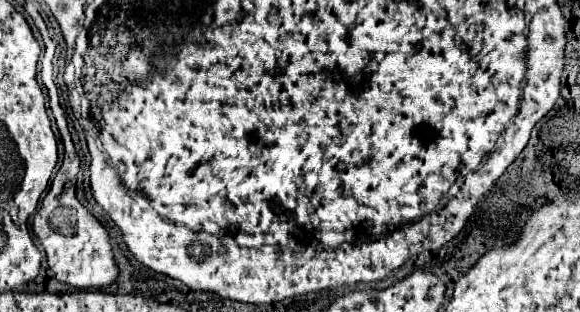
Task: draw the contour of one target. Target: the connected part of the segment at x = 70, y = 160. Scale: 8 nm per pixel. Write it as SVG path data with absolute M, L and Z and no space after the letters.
M34 20L34 24L39 28L39 32L43 36L43 42L45 42L45 54L43 54L43 60L41 60L41 82L47 88L49 106L51 106L51 112L53 112L55 122L59 126L59 132L61 132L61 138L63 138L63 146L65 146L65 154L63 154L63 164L57 170L47 194L43 196L31 226L33 226L35 236L43 244L45 254L47 254L47 264L49 264L49 268L53 270L53 274L55 274L55 278L59 282L65 282L65 284L75 286L75 288L107 286L107 284L115 282L115 278L119 274L119 268L117 268L115 258L113 258L113 250L111 250L111 244L109 244L107 230L75 198L75 178L77 178L77 172L79 172L79 156L77 156L77 150L75 150L75 146L71 142L67 120L65 120L63 110L59 106L57 88L53 84L51 60L53 60L55 44L53 44L53 40L49 36L44 20Z

